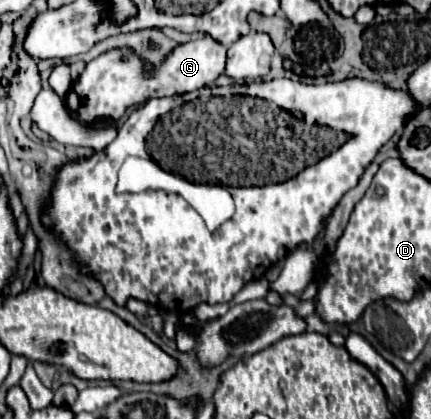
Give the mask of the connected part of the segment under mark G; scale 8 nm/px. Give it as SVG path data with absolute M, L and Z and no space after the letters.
M212 36L178 44L162 64L148 68L148 64L132 48L108 50L86 64L82 74L74 80L66 94L66 112L82 126L96 126L96 122L110 120L116 124L130 106L142 106L152 98L186 94L212 84L226 68L226 48Z

